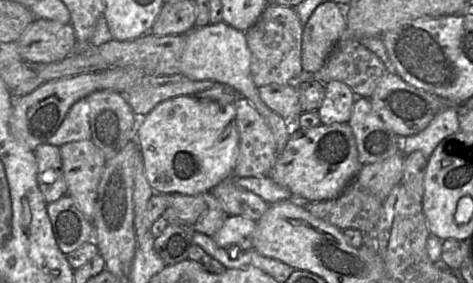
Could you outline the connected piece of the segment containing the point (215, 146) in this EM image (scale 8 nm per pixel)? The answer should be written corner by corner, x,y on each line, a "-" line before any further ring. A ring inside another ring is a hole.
182,95
157,104
148,114
139,117
136,127
145,177
154,194
182,194
194,196
210,192
233,175
239,154
239,133
233,103
218,103

